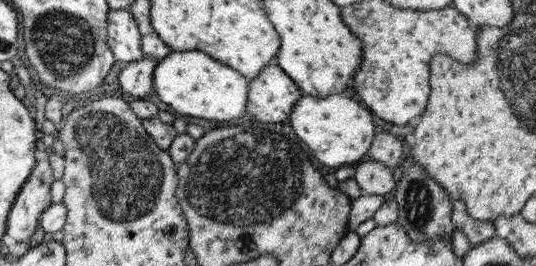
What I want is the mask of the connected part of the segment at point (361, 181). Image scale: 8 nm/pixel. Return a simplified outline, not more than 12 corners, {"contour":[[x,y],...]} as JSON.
{"contour":[[368,160],[355,167],[354,181],[364,194],[395,188],[395,173]]}

